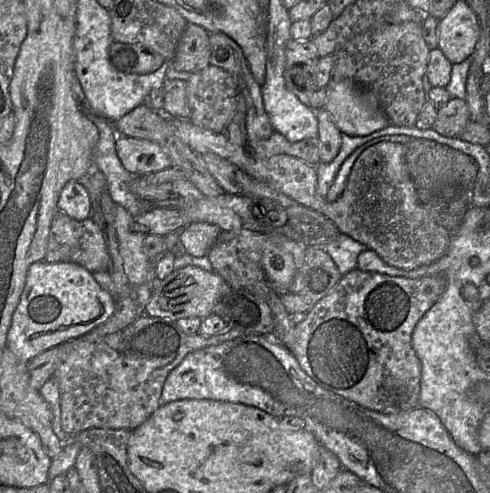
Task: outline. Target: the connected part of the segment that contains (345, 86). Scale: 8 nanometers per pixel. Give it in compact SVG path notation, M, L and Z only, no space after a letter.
M330 82L324 109L338 129L349 136L367 136L391 125L376 96L355 82Z

